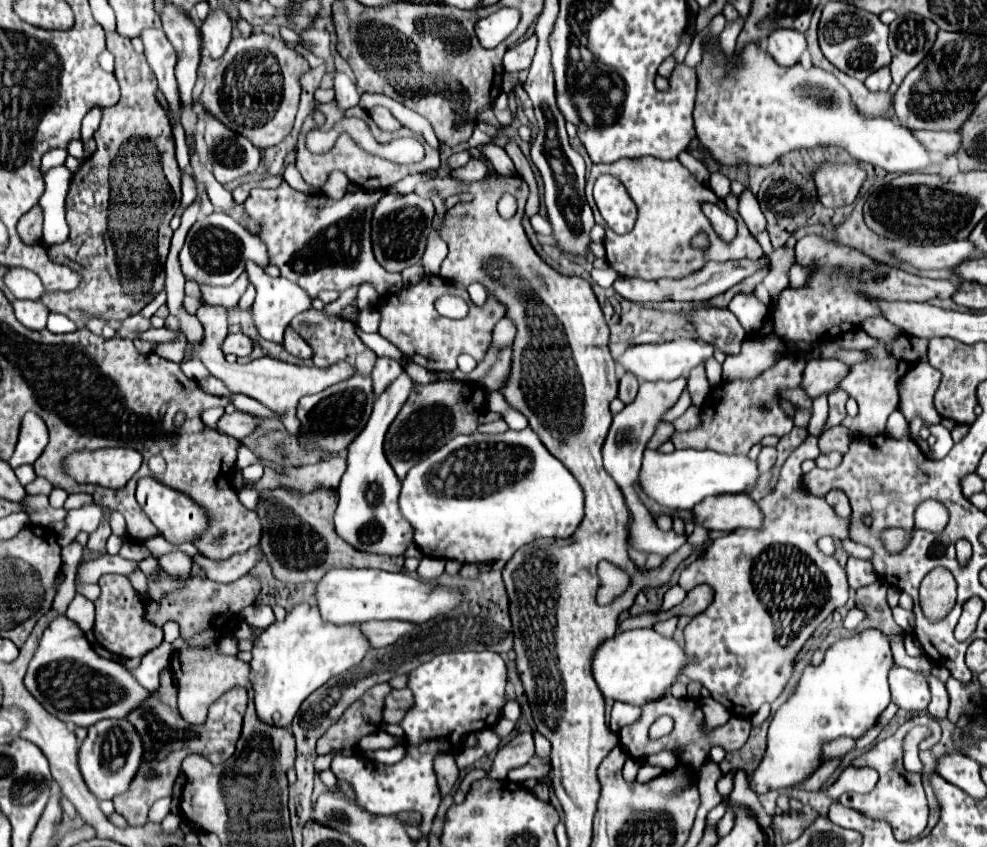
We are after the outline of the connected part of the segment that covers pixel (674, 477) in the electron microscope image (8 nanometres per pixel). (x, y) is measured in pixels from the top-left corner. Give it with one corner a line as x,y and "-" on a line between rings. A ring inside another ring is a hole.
645,450
643,466
639,472
639,486
659,506
665,506
669,510
691,510
705,496
747,492
755,486
757,478
757,462
749,460
747,456
727,456
711,450
675,450
671,454

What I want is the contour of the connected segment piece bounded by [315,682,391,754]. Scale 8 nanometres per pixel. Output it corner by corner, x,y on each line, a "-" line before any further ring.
375,684
369,688
355,704
351,704
343,716
317,740
317,754
329,754
343,748
355,748
357,742
373,734
381,726
385,696
391,692
391,686

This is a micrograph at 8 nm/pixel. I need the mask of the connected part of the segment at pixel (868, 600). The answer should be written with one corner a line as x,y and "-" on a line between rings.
877,580
871,586
863,586
855,594
855,606
865,612
865,620
857,626
857,630
863,628
879,628
889,638
901,628
895,624
891,616
891,608
887,606
887,588
889,584
885,580

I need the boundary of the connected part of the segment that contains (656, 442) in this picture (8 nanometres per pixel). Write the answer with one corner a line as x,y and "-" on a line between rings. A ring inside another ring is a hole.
661,422
659,424
659,428
657,428
657,432
653,434
653,438
649,440
649,444
647,444
647,448
659,448
663,442
667,442
671,436
673,436
673,426
669,424
669,422

